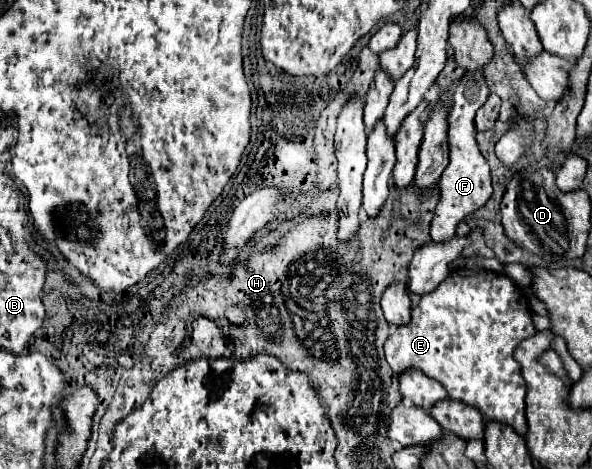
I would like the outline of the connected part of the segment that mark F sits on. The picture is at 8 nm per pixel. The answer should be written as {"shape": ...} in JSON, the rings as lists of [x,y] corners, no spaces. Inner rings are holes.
{"shape":[[[481,71],[465,73],[453,93],[453,105],[451,105],[451,113],[449,113],[449,151],[451,151],[449,159],[451,161],[439,181],[441,199],[435,209],[435,217],[431,221],[431,239],[437,243],[445,243],[451,237],[455,237],[457,225],[461,221],[465,221],[465,217],[471,211],[485,205],[493,193],[489,165],[483,159],[483,155],[479,153],[477,143],[475,143],[477,129],[475,129],[475,121],[473,121],[477,109],[487,101],[487,97],[489,97],[489,87],[487,87],[487,81]]]}

